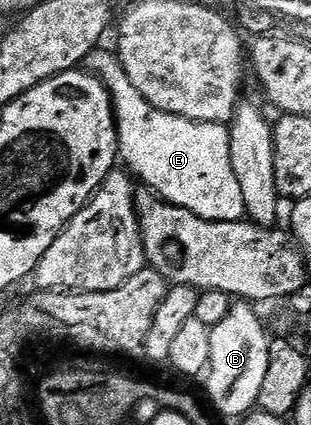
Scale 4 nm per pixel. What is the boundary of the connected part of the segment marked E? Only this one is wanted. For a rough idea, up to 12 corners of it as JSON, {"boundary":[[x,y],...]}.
{"boundary":[[116,52],[113,99],[124,168],[208,221],[246,216],[229,130],[153,109]]}

